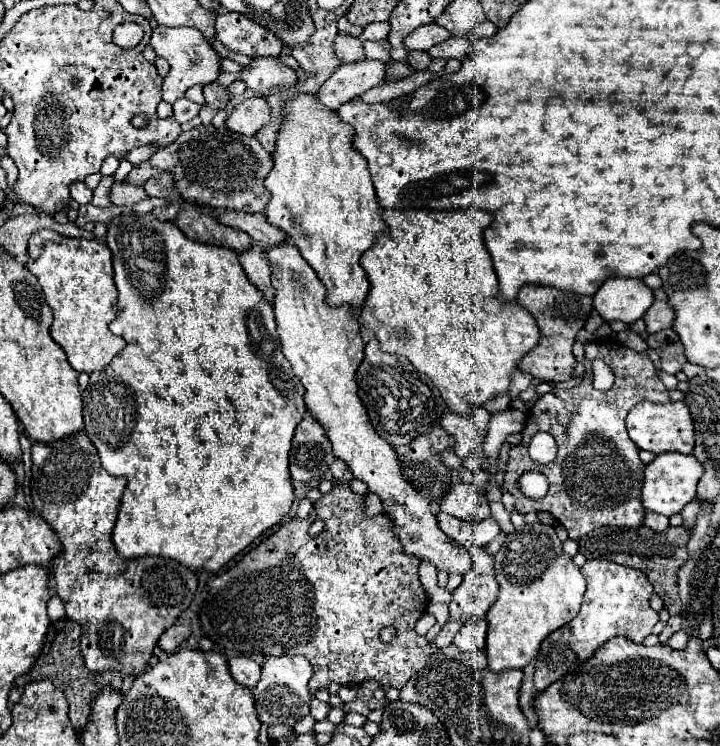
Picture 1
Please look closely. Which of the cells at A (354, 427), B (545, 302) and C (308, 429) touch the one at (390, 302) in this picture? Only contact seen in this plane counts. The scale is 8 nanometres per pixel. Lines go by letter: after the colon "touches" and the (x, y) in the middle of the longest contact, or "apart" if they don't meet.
A: touches (359, 318)
B: touches (537, 327)
C: apart

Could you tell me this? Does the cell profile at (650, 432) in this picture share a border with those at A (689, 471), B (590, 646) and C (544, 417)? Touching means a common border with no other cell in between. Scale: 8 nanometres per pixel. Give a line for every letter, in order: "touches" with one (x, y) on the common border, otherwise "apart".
A: touches (675, 451)
B: apart
C: touches (628, 413)

